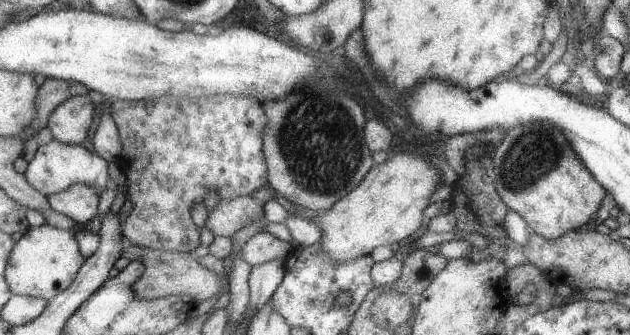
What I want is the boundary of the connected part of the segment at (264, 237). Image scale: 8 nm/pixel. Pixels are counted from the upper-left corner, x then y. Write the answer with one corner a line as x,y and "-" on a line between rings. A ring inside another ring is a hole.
259,231
245,240
239,258
243,258
249,266
254,267
271,260
283,259
292,247
267,232

